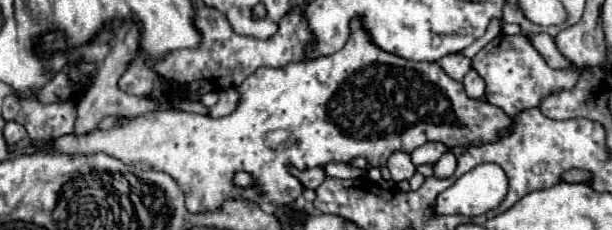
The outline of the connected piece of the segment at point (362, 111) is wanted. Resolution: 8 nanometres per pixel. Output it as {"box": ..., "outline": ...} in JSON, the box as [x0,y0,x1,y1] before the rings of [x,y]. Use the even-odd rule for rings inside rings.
{"box":[55,17,513,213],"outline":[[[353,17],[351,19],[351,35],[345,43],[345,47],[329,57],[321,57],[321,59],[315,59],[315,61],[299,61],[299,63],[289,63],[281,69],[271,69],[271,67],[259,67],[255,69],[249,77],[245,77],[245,81],[237,87],[237,93],[239,93],[239,103],[235,107],[235,111],[223,119],[211,119],[207,115],[195,115],[195,113],[177,113],[177,111],[157,111],[157,113],[147,113],[147,115],[139,115],[135,119],[131,119],[127,125],[119,125],[119,127],[113,127],[109,131],[101,131],[101,129],[95,129],[87,135],[65,135],[65,139],[57,139],[55,143],[55,149],[59,153],[67,153],[67,155],[75,155],[75,153],[107,153],[111,157],[117,157],[121,159],[123,163],[133,163],[135,167],[141,167],[141,169],[155,169],[155,171],[165,171],[167,175],[171,175],[175,179],[175,183],[179,185],[179,189],[185,193],[185,205],[187,205],[187,211],[189,213],[205,213],[205,211],[217,211],[229,197],[235,197],[235,199],[243,199],[243,201],[253,201],[257,205],[263,205],[263,203],[271,203],[271,205],[291,205],[297,201],[297,197],[301,195],[301,183],[297,179],[293,179],[293,175],[289,173],[289,167],[295,167],[299,171],[303,169],[311,169],[311,167],[325,167],[327,163],[349,163],[353,161],[355,157],[365,157],[367,163],[371,167],[385,167],[387,159],[391,153],[395,151],[405,151],[405,153],[411,153],[415,151],[417,147],[421,147],[423,143],[427,141],[437,141],[437,143],[443,143],[447,145],[449,149],[455,149],[455,147],[471,147],[471,145],[483,145],[483,143],[495,143],[495,141],[501,141],[505,135],[509,135],[509,129],[513,125],[513,117],[509,117],[503,109],[483,101],[483,99],[469,99],[465,95],[465,89],[459,81],[455,79],[449,79],[449,75],[445,75],[445,71],[439,67],[439,63],[417,63],[417,61],[409,61],[409,59],[403,59],[403,57],[397,57],[393,53],[387,53],[383,49],[379,49],[371,35],[365,31],[363,23],[359,17]],[[273,131],[289,131],[291,133],[291,141],[283,141],[283,143],[275,143],[271,141],[271,133]],[[235,171],[249,171],[257,177],[257,189],[231,189],[231,175]]]}

